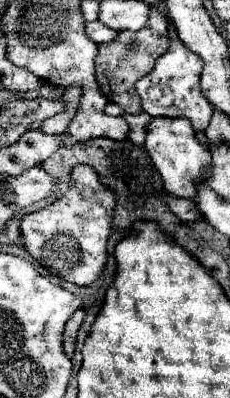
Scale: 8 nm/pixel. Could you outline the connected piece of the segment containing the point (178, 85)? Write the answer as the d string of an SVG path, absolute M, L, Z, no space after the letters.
M169 22L167 36L171 42L169 50L157 60L155 68L147 76L137 80L137 84L135 84L137 94L141 98L143 110L147 114L151 114L153 118L187 118L187 120L191 120L195 132L203 132L209 126L209 120L213 114L213 106L205 100L205 96L199 90L203 60L201 60L201 56L197 56L195 52L185 48L185 44L181 44L177 30L173 28L171 22Z

